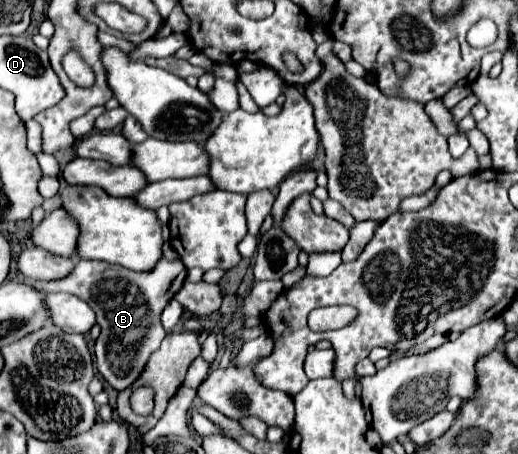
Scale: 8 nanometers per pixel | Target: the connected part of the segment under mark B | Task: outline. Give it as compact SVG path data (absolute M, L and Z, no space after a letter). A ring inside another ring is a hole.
M161 257L155 269L147 273L137 273L103 261L77 261L69 277L57 281L29 281L29 285L39 293L51 293L51 291L73 293L91 305L91 309L97 315L97 323L101 325L101 335L95 341L97 371L113 389L125 389L139 377L149 355L159 349L159 343L165 337L159 315L163 307L181 289L185 277L187 269L185 265L181 265L179 259L169 261ZM117 281L127 285L117 285Z

